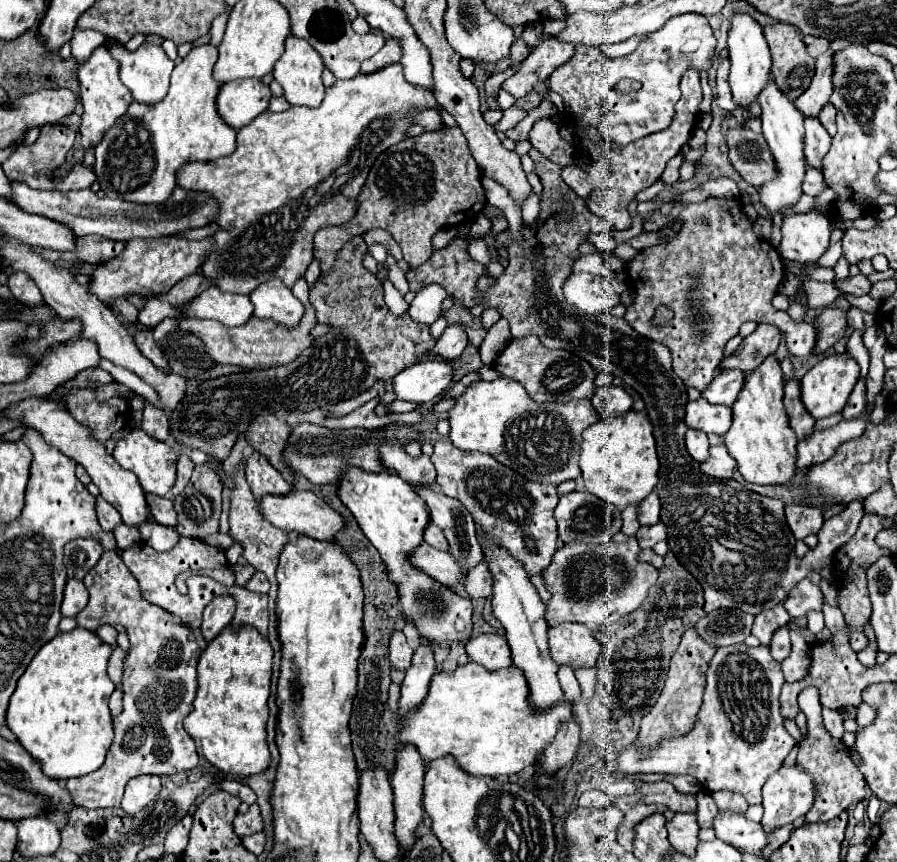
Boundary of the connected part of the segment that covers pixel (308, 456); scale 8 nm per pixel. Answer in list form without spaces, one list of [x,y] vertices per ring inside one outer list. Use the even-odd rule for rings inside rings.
[[[300,423],[294,427],[288,445],[284,449],[284,461],[286,465],[290,465],[292,471],[296,471],[298,475],[304,475],[306,479],[310,479],[316,485],[324,485],[324,483],[336,483],[340,481],[340,471],[344,467],[358,467],[362,471],[368,473],[384,473],[388,469],[384,469],[384,463],[380,461],[380,443],[386,443],[396,439],[402,447],[406,447],[408,443],[416,441],[420,437],[418,429],[412,425],[398,425],[398,423],[390,423],[386,427],[378,427],[378,429],[364,429],[364,427],[356,427],[356,429],[326,429],[320,425],[312,425],[312,423]]]

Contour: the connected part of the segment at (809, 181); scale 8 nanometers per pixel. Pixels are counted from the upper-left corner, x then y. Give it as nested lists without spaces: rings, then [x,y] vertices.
[[[804,159],[806,172],[802,184],[802,190],[804,194],[815,197],[818,193],[821,193],[827,185],[824,182],[823,175],[820,171],[810,167]]]

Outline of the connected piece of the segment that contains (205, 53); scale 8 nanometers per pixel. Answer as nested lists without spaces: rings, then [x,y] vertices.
[[[202,45],[194,47],[188,57],[182,59],[172,71],[170,91],[168,97],[162,103],[156,105],[144,105],[144,103],[132,103],[128,107],[128,113],[124,119],[118,119],[114,127],[104,135],[102,143],[96,147],[96,181],[100,183],[100,189],[108,197],[124,199],[128,203],[144,203],[144,205],[162,205],[172,195],[174,187],[178,185],[178,169],[192,161],[216,161],[220,157],[232,155],[236,151],[236,131],[226,125],[218,111],[216,111],[216,93],[218,83],[212,79],[212,67],[216,63],[216,47]]]

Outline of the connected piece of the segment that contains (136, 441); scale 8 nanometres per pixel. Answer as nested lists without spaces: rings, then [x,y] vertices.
[[[132,429],[130,433],[126,433],[118,443],[116,449],[112,453],[112,457],[128,471],[136,473],[142,489],[146,493],[154,493],[160,497],[168,497],[172,483],[176,481],[176,459],[178,455],[174,453],[172,447],[168,447],[166,443],[148,437],[142,429]]]

